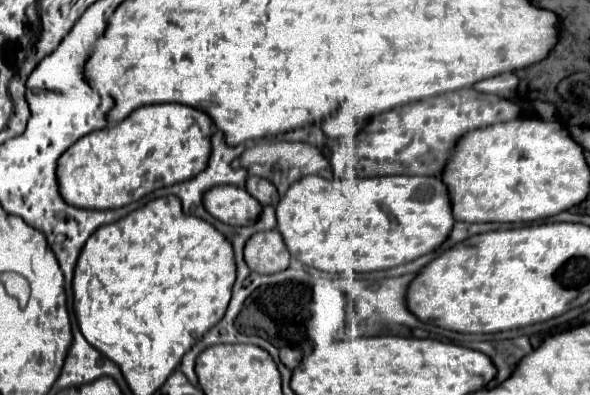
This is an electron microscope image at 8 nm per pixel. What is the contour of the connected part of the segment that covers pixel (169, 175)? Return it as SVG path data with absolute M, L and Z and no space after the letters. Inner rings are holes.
M162 103L148 105L132 111L128 119L108 125L96 133L84 135L78 139L62 157L56 175L60 175L60 193L66 203L82 209L118 209L132 201L142 199L144 195L174 183L188 181L202 173L208 167L212 153L212 119L194 107L186 107L182 103Z

